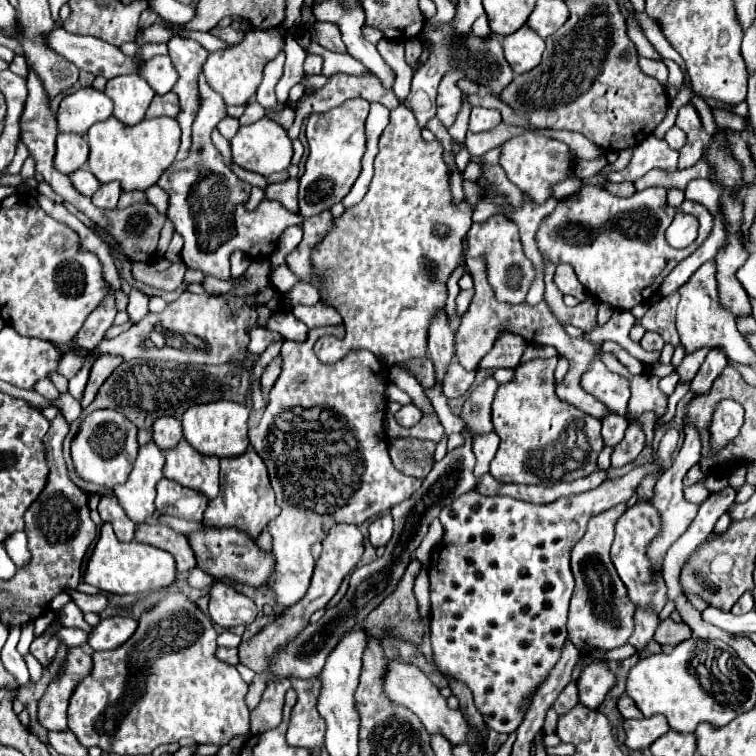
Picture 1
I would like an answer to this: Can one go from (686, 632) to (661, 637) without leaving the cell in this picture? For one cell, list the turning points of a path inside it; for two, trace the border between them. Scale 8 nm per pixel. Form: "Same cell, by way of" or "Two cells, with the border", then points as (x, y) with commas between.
Same cell, by way of (673, 637)

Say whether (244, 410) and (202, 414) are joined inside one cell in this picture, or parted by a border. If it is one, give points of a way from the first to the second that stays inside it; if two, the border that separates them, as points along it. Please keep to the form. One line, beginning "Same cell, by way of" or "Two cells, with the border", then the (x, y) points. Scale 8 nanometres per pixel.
Same cell, by way of (223, 408)

